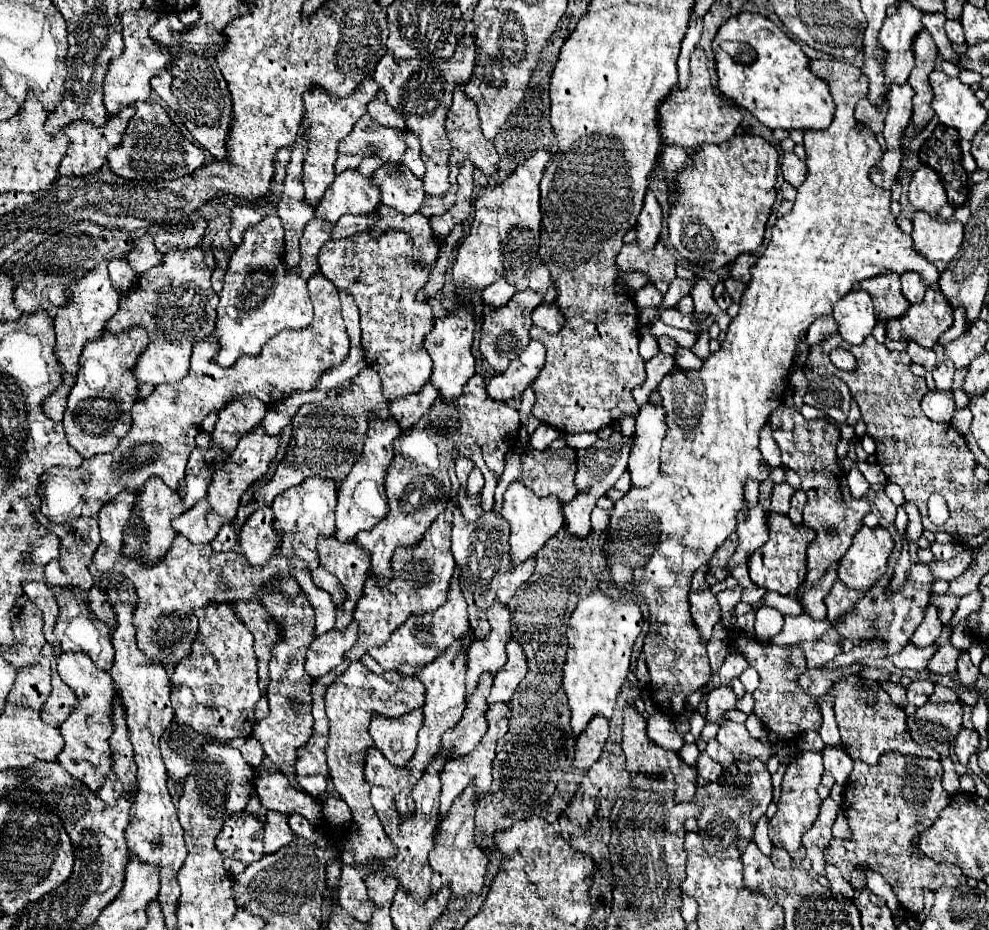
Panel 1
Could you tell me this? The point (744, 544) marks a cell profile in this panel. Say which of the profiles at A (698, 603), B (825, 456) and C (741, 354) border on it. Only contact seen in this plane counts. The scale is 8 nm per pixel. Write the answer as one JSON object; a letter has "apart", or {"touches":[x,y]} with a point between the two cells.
{"A":"apart","B":"apart","C":{"touches":[735,516]}}

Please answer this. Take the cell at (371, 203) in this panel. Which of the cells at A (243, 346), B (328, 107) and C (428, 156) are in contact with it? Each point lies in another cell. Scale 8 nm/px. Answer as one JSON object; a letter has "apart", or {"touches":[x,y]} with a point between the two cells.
{"A":{"touches":[324,219]},"B":{"touches":[327,189]},"C":"apart"}

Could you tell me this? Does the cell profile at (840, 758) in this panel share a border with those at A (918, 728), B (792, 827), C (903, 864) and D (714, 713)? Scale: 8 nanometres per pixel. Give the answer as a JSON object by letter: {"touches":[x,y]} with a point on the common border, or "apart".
{"A":"apart","B":{"touches":[822,761]},"C":{"touches":[848,778]},"D":"apart"}

